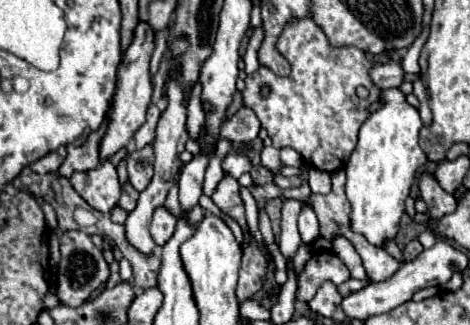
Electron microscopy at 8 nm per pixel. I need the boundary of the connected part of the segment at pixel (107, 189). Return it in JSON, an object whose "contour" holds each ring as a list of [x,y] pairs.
{"contour":[[[108,160],[90,172],[74,172],[70,184],[98,212],[110,212],[118,204],[120,180]]]}

